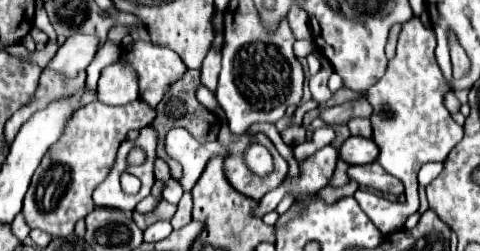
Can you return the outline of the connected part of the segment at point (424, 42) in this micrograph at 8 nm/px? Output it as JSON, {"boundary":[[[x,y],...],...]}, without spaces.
{"boundary":[[[414,16],[401,27],[396,57],[390,59],[386,75],[366,93],[370,105],[374,107],[374,115],[370,117],[370,121],[374,129],[372,139],[380,149],[376,161],[406,185],[404,203],[392,203],[382,196],[362,189],[354,193],[364,213],[372,219],[374,225],[378,225],[384,235],[402,229],[406,217],[418,211],[416,173],[420,171],[420,167],[428,161],[444,161],[452,147],[464,135],[464,127],[450,117],[448,109],[442,103],[446,93],[446,79],[442,77],[442,71],[436,63],[436,45],[433,29],[424,26],[419,17]]]}

